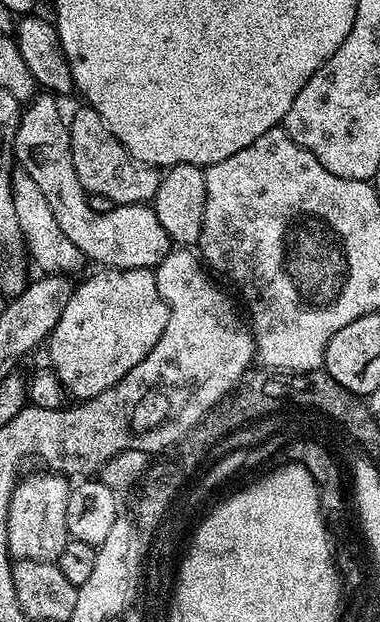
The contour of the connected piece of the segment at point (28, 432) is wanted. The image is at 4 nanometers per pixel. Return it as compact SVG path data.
M185 246L174 247L163 258L163 262L157 265L155 269L157 285L159 286L159 294L166 300L169 306L169 317L167 318L167 326L163 330L163 334L159 338L159 342L155 342L155 346L146 354L144 358L138 362L125 377L115 386L111 386L107 390L103 390L103 394L99 394L94 400L86 400L78 403L77 408L69 408L70 406L59 408L35 408L26 407L23 412L23 421L25 420L25 448L29 452L34 452L43 463L46 469L52 470L57 474L70 474L69 472L85 472L81 474L93 474L100 469L102 464L111 459L115 454L119 454L123 450L143 450L150 454L161 454L166 450L172 449L178 440L185 437L196 424L219 403L227 393L232 392L233 387L241 381L241 375L249 371L255 360L255 345L253 342L252 331L247 327L246 321L237 313L235 305L229 301L229 296L225 292L217 289L218 281L207 271L206 265L199 259L196 251L190 250Z

